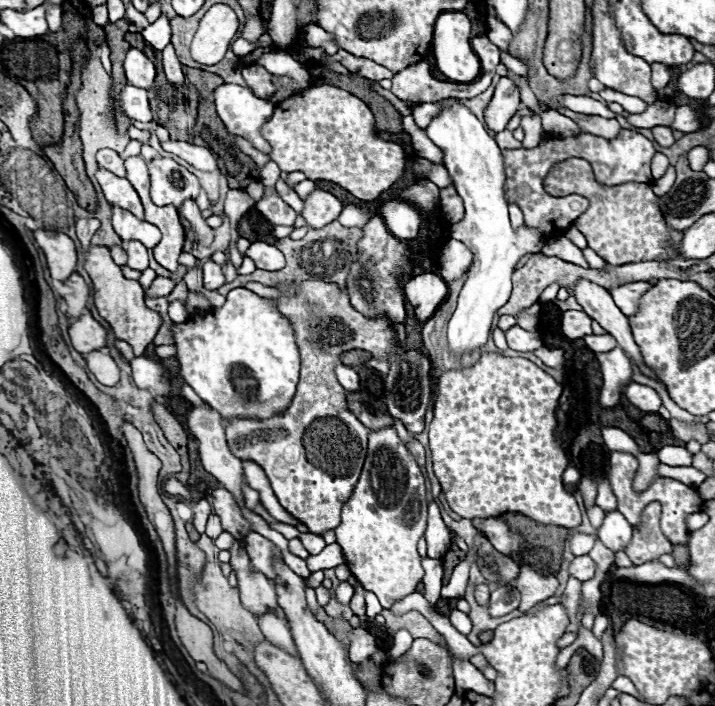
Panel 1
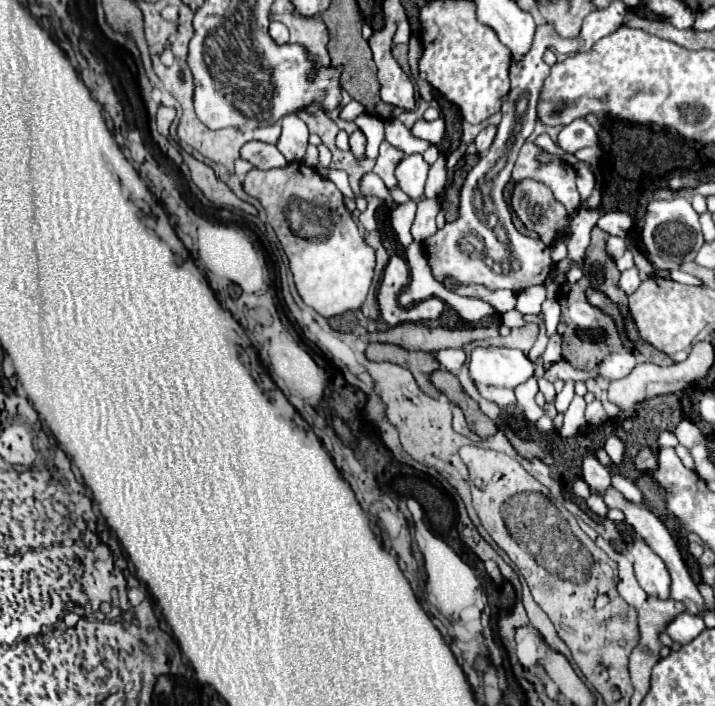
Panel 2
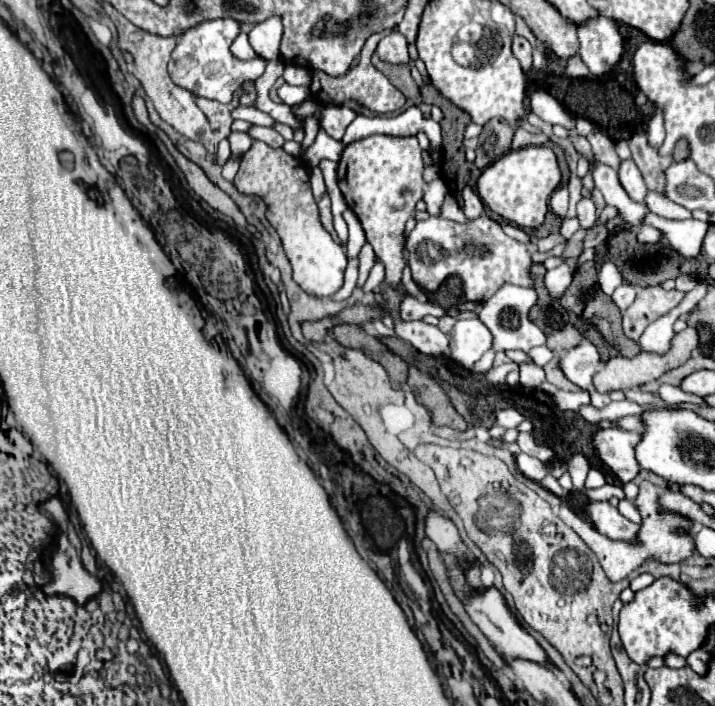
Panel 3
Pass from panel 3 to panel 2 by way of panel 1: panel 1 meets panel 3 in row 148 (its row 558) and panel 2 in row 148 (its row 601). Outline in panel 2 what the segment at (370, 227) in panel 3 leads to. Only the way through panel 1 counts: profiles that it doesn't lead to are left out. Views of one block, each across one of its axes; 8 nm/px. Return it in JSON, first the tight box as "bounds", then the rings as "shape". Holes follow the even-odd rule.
{"bounds":[374,140,406,190],"shape":[[[384,140],[384,142],[380,144],[380,154],[378,154],[376,164],[374,164],[374,174],[378,174],[378,176],[384,180],[384,184],[386,184],[388,190],[398,188],[398,180],[396,180],[396,176],[394,176],[394,170],[396,170],[398,162],[400,162],[404,156],[406,156],[406,154],[404,154],[400,148],[394,148],[390,142]]]}

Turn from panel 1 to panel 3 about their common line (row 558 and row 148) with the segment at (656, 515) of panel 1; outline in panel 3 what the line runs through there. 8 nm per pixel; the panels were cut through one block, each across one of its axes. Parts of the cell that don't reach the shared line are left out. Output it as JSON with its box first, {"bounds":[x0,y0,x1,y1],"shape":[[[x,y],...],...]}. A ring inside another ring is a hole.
{"bounds":[628,132,672,196],"shape":[[[636,132],[628,144],[632,150],[632,160],[640,168],[648,188],[664,196],[664,172],[668,164],[672,164],[672,156],[660,156],[656,148],[648,146],[646,132]]]}

